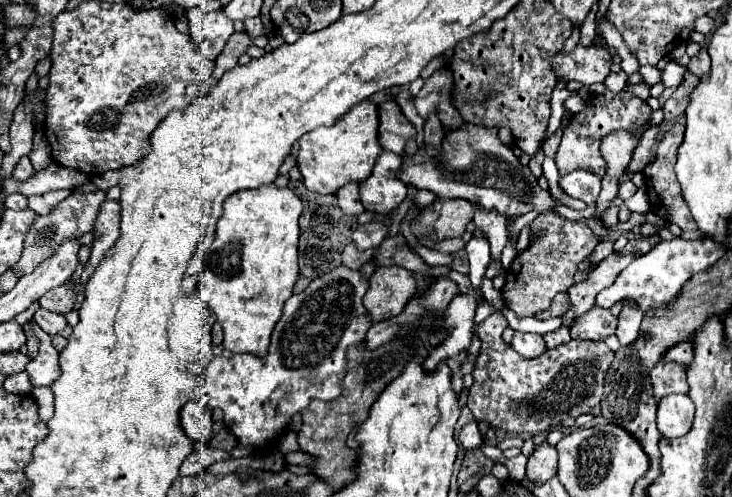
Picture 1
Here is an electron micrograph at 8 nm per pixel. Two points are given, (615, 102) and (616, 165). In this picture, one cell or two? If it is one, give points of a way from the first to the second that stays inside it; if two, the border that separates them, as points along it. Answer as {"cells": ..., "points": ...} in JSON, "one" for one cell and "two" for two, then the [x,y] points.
{"cells":"two","points":[[601,178],[605,177],[607,171],[606,160],[600,151],[602,139],[619,129],[625,129],[640,138]]}

